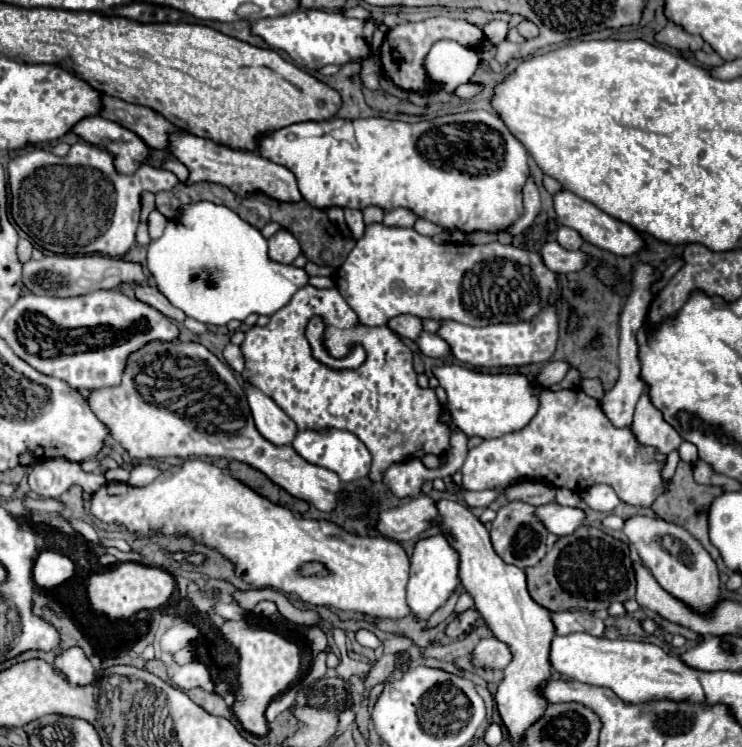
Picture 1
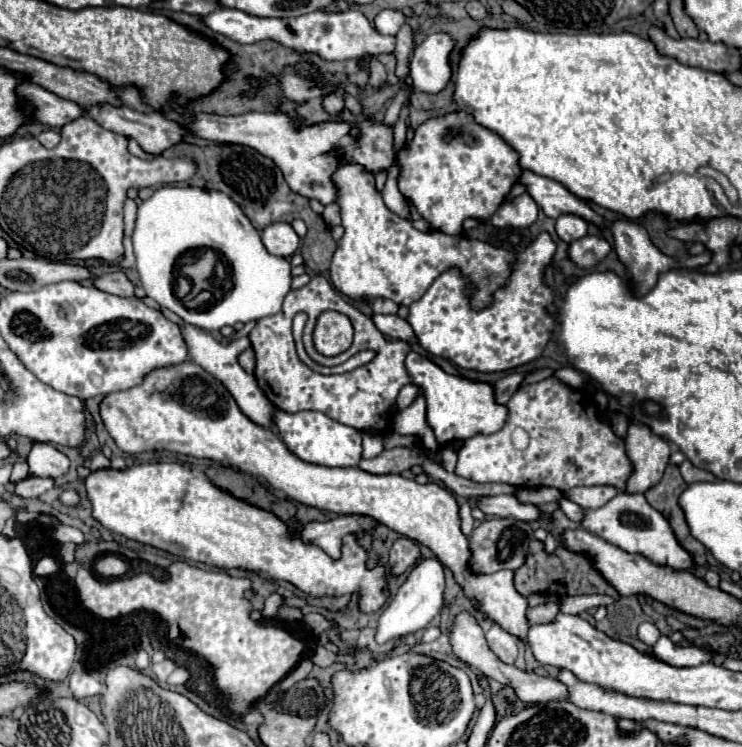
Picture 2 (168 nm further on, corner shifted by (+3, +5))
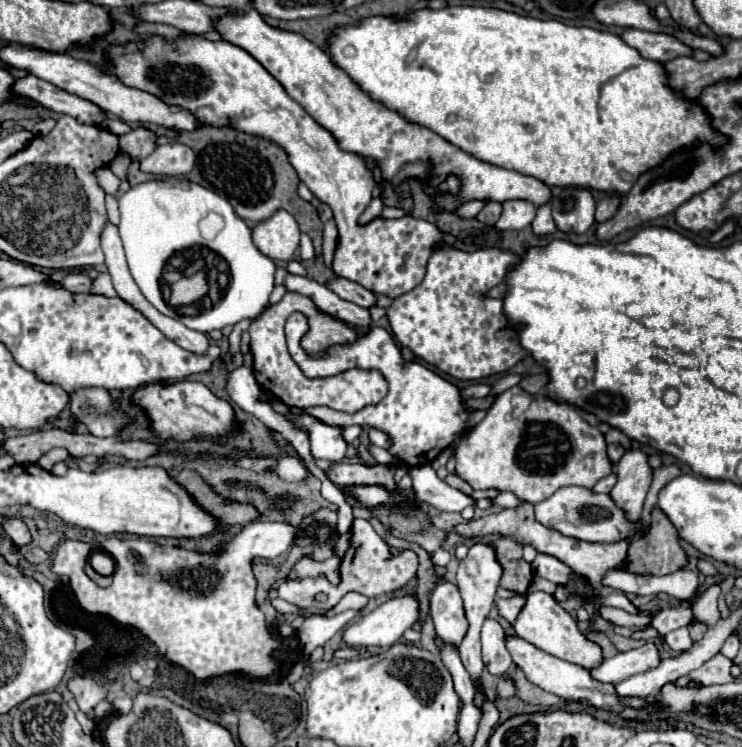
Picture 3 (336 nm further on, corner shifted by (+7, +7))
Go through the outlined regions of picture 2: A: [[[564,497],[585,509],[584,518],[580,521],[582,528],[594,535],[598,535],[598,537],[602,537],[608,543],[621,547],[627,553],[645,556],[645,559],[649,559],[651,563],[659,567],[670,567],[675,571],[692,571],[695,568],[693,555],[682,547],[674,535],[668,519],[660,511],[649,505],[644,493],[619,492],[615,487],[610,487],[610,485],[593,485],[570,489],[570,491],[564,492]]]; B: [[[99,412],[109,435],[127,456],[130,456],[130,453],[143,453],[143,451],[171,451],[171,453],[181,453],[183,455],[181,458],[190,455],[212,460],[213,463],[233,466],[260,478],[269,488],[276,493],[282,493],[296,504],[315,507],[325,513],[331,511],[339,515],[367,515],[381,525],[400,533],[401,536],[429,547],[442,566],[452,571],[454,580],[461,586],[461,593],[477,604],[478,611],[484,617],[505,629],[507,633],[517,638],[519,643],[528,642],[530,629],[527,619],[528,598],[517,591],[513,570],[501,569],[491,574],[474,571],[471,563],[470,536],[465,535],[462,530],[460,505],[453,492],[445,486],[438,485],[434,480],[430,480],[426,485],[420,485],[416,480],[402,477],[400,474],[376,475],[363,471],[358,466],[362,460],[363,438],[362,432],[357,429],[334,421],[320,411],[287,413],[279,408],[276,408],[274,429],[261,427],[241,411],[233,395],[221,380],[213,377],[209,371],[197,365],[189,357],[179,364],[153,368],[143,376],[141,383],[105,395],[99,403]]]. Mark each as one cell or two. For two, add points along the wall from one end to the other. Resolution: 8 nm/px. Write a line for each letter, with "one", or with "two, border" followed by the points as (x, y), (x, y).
A: two, border (619, 493), (602, 506), (585, 510)
B: two, border (274, 428), (284, 444), (306, 462), (325, 466), (357, 466)

